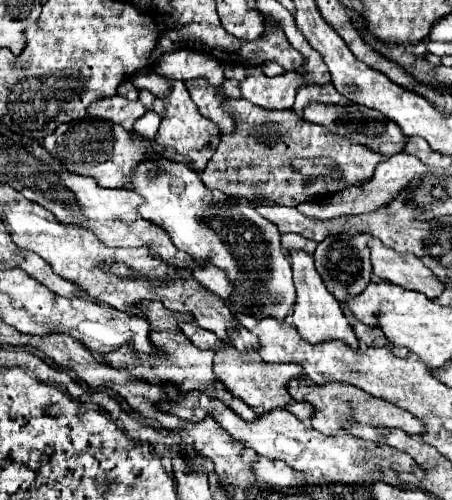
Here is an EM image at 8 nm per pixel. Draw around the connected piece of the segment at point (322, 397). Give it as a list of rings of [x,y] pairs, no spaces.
[[[296,377],[292,381],[288,381],[288,393],[292,395],[292,399],[296,401],[306,401],[314,407],[314,415],[312,415],[312,427],[318,429],[324,435],[332,435],[332,433],[342,433],[342,425],[344,421],[358,421],[358,423],[370,423],[370,425],[384,425],[384,427],[398,427],[408,435],[422,435],[424,427],[422,423],[410,415],[408,411],[396,407],[396,405],[388,405],[386,401],[380,401],[376,397],[372,397],[370,393],[364,393],[362,389],[356,389],[354,385],[348,383],[328,383],[328,385],[312,385],[310,381]]]

